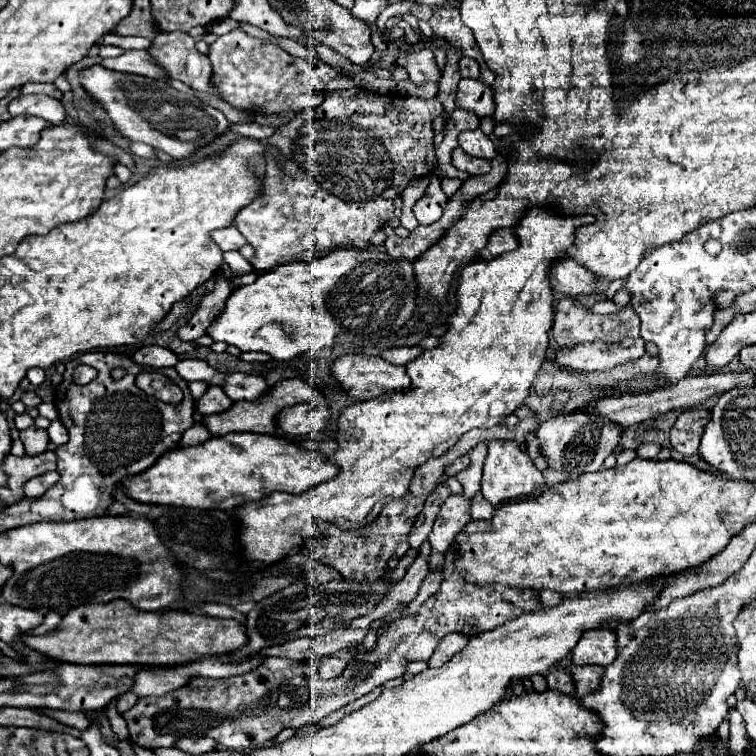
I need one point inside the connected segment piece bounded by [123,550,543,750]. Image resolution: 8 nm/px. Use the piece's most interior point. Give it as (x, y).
(246, 711)

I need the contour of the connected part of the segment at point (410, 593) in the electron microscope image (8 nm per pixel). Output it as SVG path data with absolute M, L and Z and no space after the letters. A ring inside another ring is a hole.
M425 540L419 548L415 562L409 566L407 574L387 590L383 600L369 614L349 620L347 626L349 628L369 628L371 622L381 620L387 614L393 614L395 618L399 618L405 612L405 608L415 600L421 582L429 574L429 554L431 554L431 544L429 540Z

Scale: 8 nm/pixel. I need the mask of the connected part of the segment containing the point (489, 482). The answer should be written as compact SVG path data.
M493 440L489 442L489 452L483 466L483 480L481 480L481 494L495 506L503 504L505 500L519 498L519 496L537 496L545 490L543 474L533 466L531 458L519 450L515 440Z

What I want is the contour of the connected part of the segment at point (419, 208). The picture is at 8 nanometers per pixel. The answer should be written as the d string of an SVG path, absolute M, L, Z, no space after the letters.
M433 174L431 176L431 184L429 184L425 196L419 198L417 204L413 206L413 214L417 216L419 224L433 224L433 222L437 222L441 218L441 214L443 214L443 208L445 208L447 200L449 198L441 190L439 176Z

